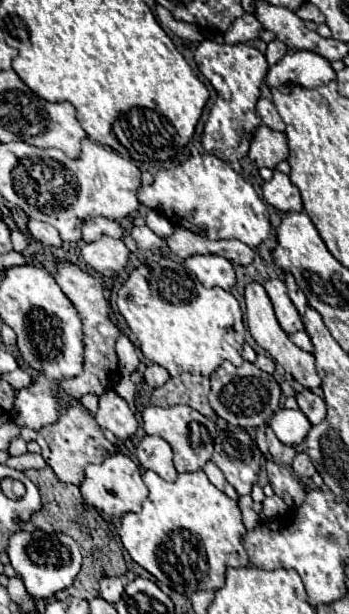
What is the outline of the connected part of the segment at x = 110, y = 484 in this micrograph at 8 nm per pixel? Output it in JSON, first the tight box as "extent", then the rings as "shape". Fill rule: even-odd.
{"extent":[80,453,148,517],"shape":[[[114,453],[106,457],[100,465],[86,467],[86,479],[80,485],[82,497],[88,505],[96,507],[100,513],[122,517],[124,513],[138,513],[144,497],[148,497],[148,489],[140,477],[140,467],[136,461],[124,453]]]}

